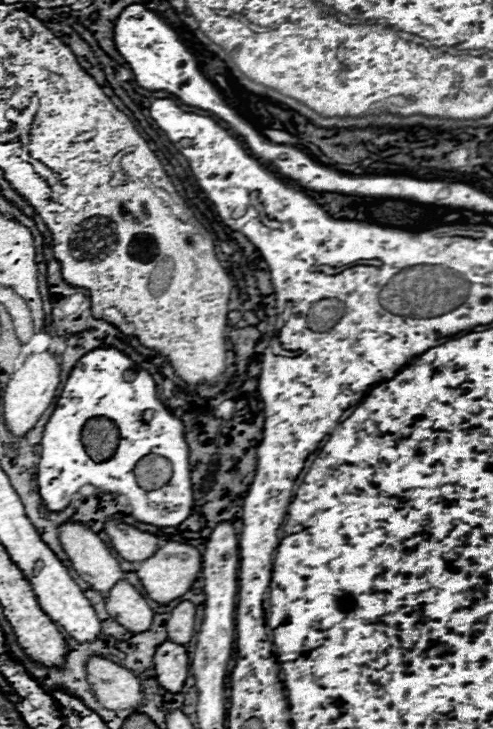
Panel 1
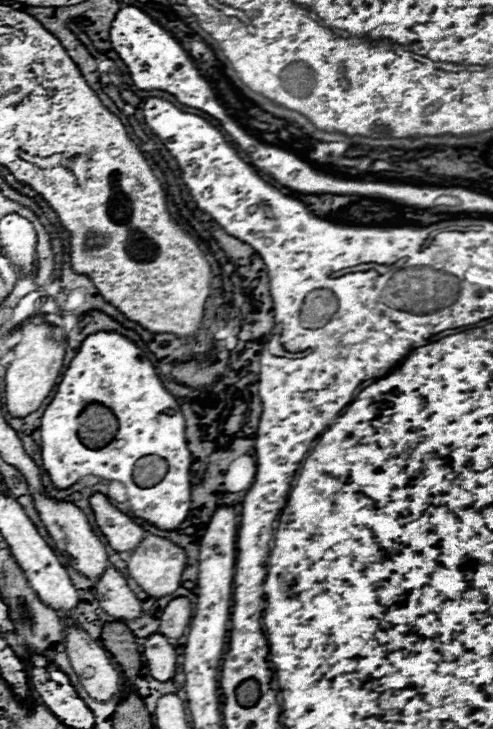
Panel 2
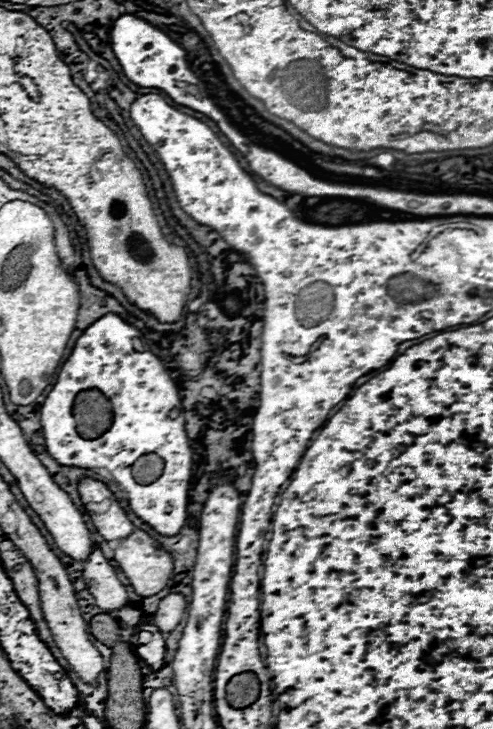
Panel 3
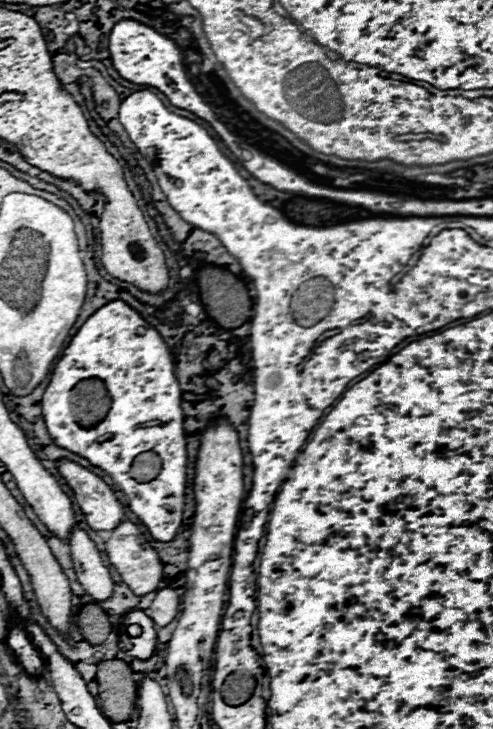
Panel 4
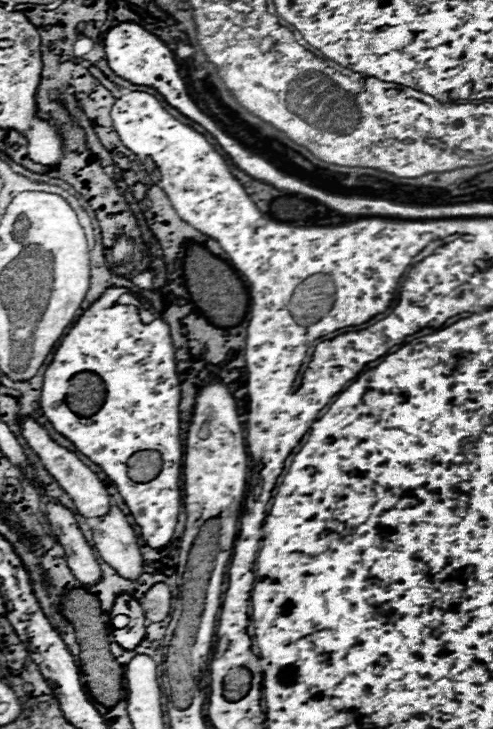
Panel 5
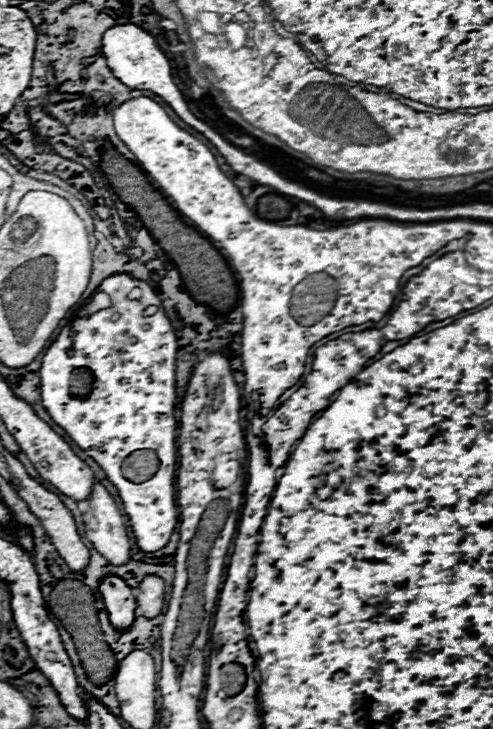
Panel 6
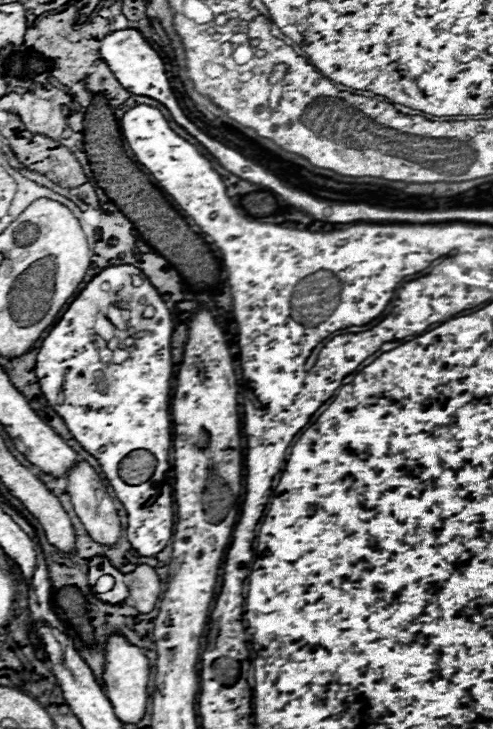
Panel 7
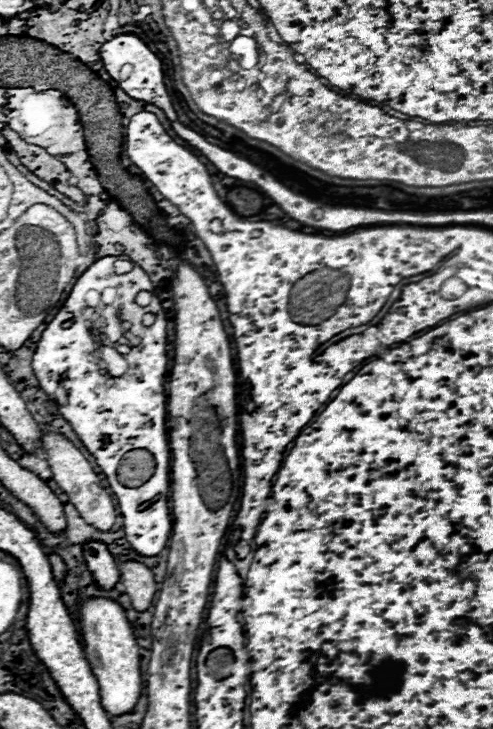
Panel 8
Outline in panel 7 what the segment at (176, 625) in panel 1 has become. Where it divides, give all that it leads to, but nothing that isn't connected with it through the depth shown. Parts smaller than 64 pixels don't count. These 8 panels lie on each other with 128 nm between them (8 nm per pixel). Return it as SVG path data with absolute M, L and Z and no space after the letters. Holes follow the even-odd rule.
M138 566L132 574L126 576L126 586L130 590L128 602L142 614L148 614L156 608L156 602L162 592L160 576L150 566Z

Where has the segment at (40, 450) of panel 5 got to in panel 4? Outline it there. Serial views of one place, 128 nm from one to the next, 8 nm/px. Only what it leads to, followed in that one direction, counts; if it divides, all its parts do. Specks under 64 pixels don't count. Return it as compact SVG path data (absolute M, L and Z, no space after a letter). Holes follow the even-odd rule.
M62 460L56 466L76 494L76 502L90 528L98 532L110 532L126 518L122 504L100 476L68 460Z

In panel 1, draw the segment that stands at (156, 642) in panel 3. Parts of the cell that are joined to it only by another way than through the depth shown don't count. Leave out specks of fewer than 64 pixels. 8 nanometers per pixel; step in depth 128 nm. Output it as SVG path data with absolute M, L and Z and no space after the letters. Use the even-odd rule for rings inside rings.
M174 642L160 644L154 654L156 680L160 682L160 686L164 686L172 694L180 692L190 672L188 660L190 658L184 646L178 646Z

